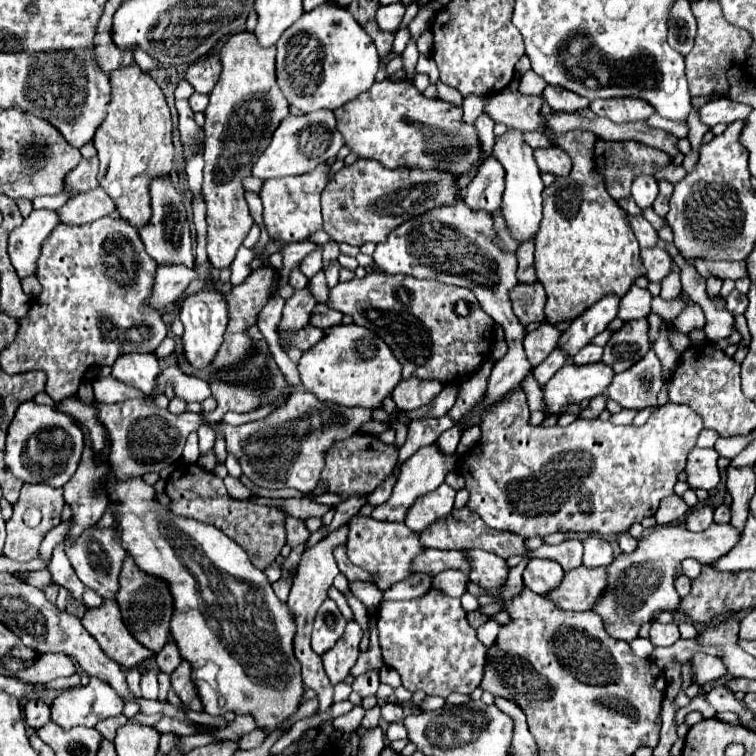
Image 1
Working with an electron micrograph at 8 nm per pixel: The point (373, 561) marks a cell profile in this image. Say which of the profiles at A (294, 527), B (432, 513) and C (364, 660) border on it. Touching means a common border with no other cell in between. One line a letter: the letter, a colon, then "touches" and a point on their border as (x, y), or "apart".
A: apart
B: touches (410, 528)
C: apart

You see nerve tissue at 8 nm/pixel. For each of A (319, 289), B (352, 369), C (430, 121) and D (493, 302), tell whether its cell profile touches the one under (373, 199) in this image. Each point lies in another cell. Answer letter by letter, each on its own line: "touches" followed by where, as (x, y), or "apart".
A: apart
B: apart
C: touches (408, 168)
D: touches (417, 215)

